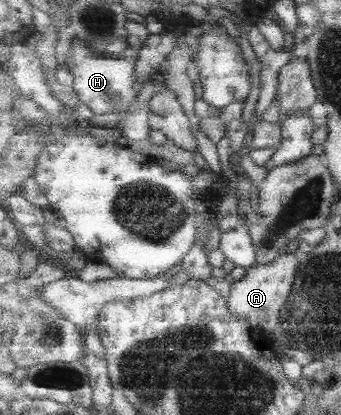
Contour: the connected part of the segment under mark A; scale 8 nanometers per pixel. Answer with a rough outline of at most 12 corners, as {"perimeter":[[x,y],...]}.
{"perimeter":[[281,254],[233,283],[231,313],[295,348],[281,322],[299,258]]}

